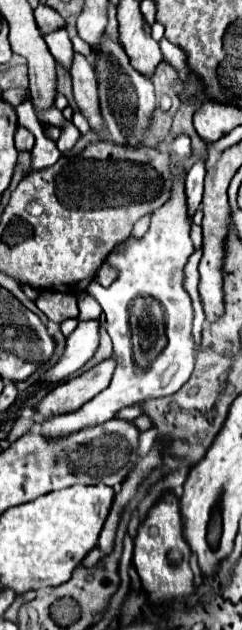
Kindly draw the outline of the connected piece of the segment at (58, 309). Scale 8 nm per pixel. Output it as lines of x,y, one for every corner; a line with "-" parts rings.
43,291
37,299
37,307
49,317
49,321
55,323
79,315
77,299
69,293
59,293
59,291

